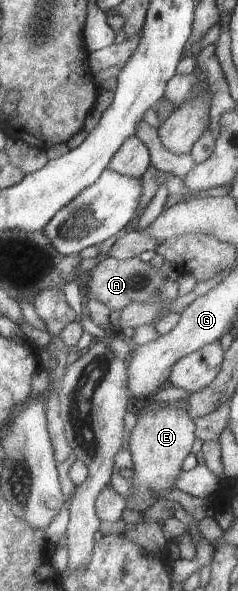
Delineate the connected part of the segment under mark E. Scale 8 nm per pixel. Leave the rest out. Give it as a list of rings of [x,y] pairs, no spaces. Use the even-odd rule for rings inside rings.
[[[168,404],[157,411],[141,410],[138,422],[130,434],[129,448],[134,462],[134,476],[129,482],[132,491],[126,498],[128,509],[145,513],[162,499],[161,494],[176,489],[185,460],[191,455],[196,438],[196,422],[184,405]]]

